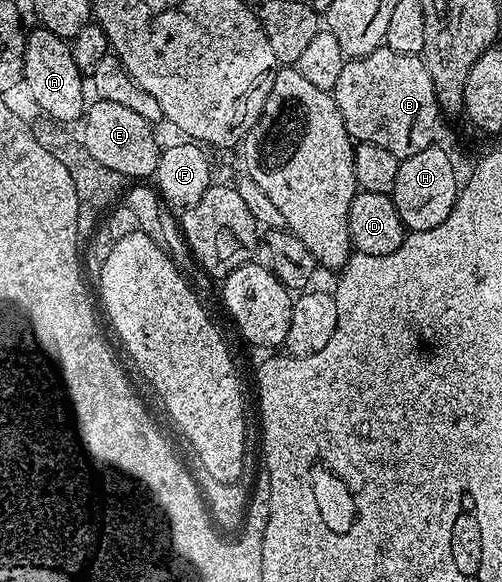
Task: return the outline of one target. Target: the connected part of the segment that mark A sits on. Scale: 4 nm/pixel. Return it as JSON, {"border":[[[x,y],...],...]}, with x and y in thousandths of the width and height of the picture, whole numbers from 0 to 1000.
{"border":[[[82,45],[64,46],[52,57],[48,79],[48,120],[44,136],[50,149],[60,149],[60,165],[78,186],[86,201],[98,203],[118,215],[139,216],[139,211],[161,208],[167,199],[163,179],[163,137],[167,125],[143,107],[137,74],[122,69]]]}

